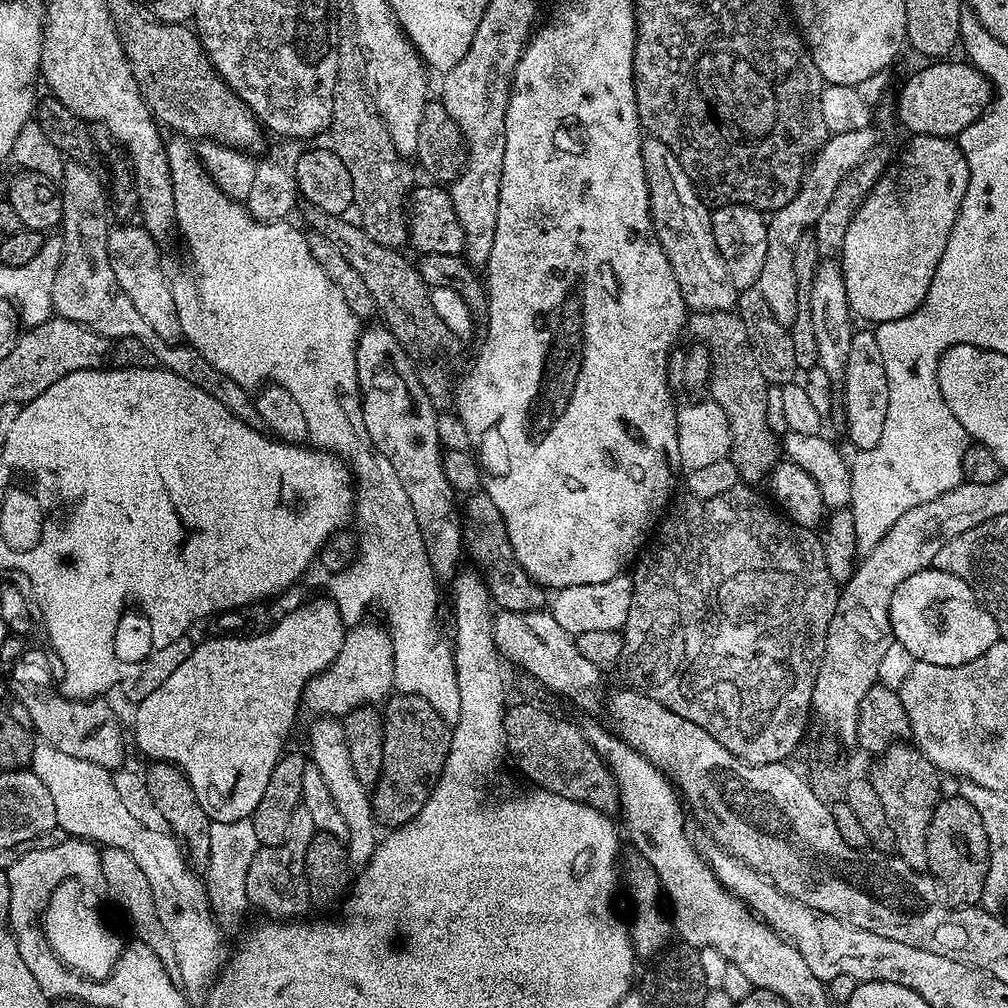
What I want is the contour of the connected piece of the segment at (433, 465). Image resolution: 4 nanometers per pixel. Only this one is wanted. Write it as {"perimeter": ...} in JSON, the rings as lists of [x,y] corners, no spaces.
{"perimeter":[[[376,322],[368,327],[361,331],[360,340],[356,344],[356,369],[362,418],[366,422],[370,438],[376,443],[376,449],[386,457],[390,466],[394,466],[398,478],[402,478],[402,486],[410,498],[410,506],[414,506],[414,518],[418,518],[418,530],[422,530],[422,546],[426,546],[426,558],[430,558],[430,566],[436,572],[436,579],[448,582],[455,577],[461,567],[460,554],[462,556],[466,549],[458,493],[450,486],[450,482],[446,482],[444,473],[444,457],[436,421],[438,409],[433,404],[430,394],[426,394],[414,370],[414,362],[410,362],[406,350],[402,350],[398,338],[394,338],[394,334],[390,334],[390,330],[384,327],[383,323]]]}

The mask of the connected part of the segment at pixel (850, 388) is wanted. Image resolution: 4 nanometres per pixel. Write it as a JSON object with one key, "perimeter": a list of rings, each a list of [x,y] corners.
{"perimeter":[[[853,331],[850,358],[846,362],[842,387],[848,440],[856,450],[871,452],[882,438],[882,426],[886,426],[886,406],[890,406],[890,386],[886,382],[886,366],[882,366],[882,350],[878,350],[875,331]]]}

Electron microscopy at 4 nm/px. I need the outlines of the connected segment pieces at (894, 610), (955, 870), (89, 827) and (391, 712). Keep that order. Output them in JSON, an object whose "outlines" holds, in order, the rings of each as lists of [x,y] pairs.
{"outlines":[[[[924,568],[918,574],[910,574],[890,600],[890,626],[895,643],[906,646],[910,650],[913,661],[934,662],[934,666],[962,666],[966,662],[974,662],[990,646],[1000,639],[1000,631],[987,608],[980,603],[974,590],[962,578],[954,574],[946,574],[937,568]]],[[[953,794],[949,800],[947,797],[937,804],[926,833],[926,858],[928,859],[927,871],[936,877],[936,883],[957,905],[979,905],[988,869],[988,839],[986,830],[982,826],[982,818],[978,818],[978,810],[974,810],[974,806],[970,806],[970,802],[966,802],[963,796]]],[[[43,742],[33,743],[30,771],[50,790],[50,799],[54,801],[56,826],[68,832],[69,837],[95,842],[100,846],[126,850],[130,858],[141,867],[142,874],[149,881],[150,892],[154,897],[154,908],[158,920],[166,932],[174,951],[175,973],[181,978],[181,987],[191,1000],[201,1001],[212,986],[224,964],[222,954],[222,930],[218,925],[209,904],[205,881],[195,872],[184,855],[183,847],[171,833],[149,830],[142,822],[136,821],[126,811],[126,805],[118,799],[118,790],[114,790],[112,772],[106,768],[94,766],[94,762],[86,762],[82,758],[70,758],[70,754],[62,754],[62,750],[54,750],[54,746]]],[[[405,692],[393,695],[383,705],[382,715],[384,765],[380,780],[371,793],[372,810],[381,825],[399,826],[409,824],[422,806],[426,806],[452,749],[452,728],[444,721],[442,714],[426,702],[426,698]]]]}

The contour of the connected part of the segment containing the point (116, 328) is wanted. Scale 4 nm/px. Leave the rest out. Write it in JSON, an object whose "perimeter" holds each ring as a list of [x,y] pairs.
{"perimeter":[[[65,163],[64,178],[62,181],[62,237],[64,239],[64,257],[58,266],[54,278],[54,290],[52,291],[52,310],[55,315],[66,318],[70,322],[78,322],[90,330],[94,330],[99,336],[108,337],[115,342],[120,339],[134,338],[140,340],[145,349],[152,351],[152,356],[157,365],[167,368],[169,372],[178,374],[178,378],[186,378],[186,382],[194,382],[210,398],[218,398],[234,418],[246,422],[251,428],[263,429],[262,418],[258,418],[258,410],[253,393],[247,388],[238,386],[234,378],[226,378],[222,370],[210,366],[198,350],[194,350],[191,344],[180,342],[173,346],[169,341],[158,338],[154,330],[134,310],[134,302],[126,298],[126,290],[118,286],[118,278],[114,278],[114,266],[110,266],[110,254],[108,253],[108,212],[110,216],[110,196],[106,191],[106,184],[92,173],[93,169],[87,164]]]}

